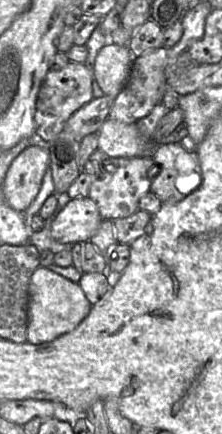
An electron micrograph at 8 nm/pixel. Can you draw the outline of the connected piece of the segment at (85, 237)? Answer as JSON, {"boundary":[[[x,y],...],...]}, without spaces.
{"boundary":[[[86,196],[71,199],[49,220],[51,235],[57,242],[74,244],[90,241],[104,219],[96,203]]]}

